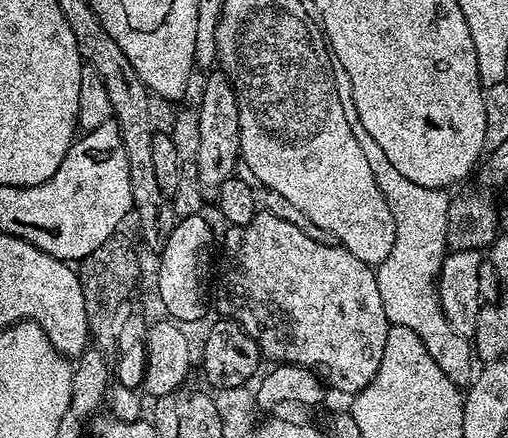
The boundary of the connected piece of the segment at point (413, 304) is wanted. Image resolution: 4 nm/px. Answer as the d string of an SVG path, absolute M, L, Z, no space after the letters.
M338 68L335 72L335 83L343 103L343 115L347 115L347 123L351 123L351 131L355 139L359 139L359 147L363 147L363 155L367 155L367 164L371 167L371 175L375 175L375 183L379 183L379 191L383 191L383 199L395 219L395 247L391 247L391 255L383 259L381 265L376 266L375 272L379 283L379 299L383 299L383 311L390 323L403 323L423 339L431 359L441 365L441 370L448 373L449 378L458 387L468 386L474 376L475 368L469 362L471 357L471 345L462 333L455 333L450 330L445 310L441 307L441 301L437 297L437 282L441 271L441 265L447 256L447 215L449 214L450 194L443 189L432 189L431 187L419 187L419 183L411 183L401 172L395 171L391 159L383 155L383 147L367 135L367 127L359 123L359 111L355 111L355 103L351 95L351 79L347 71Z

